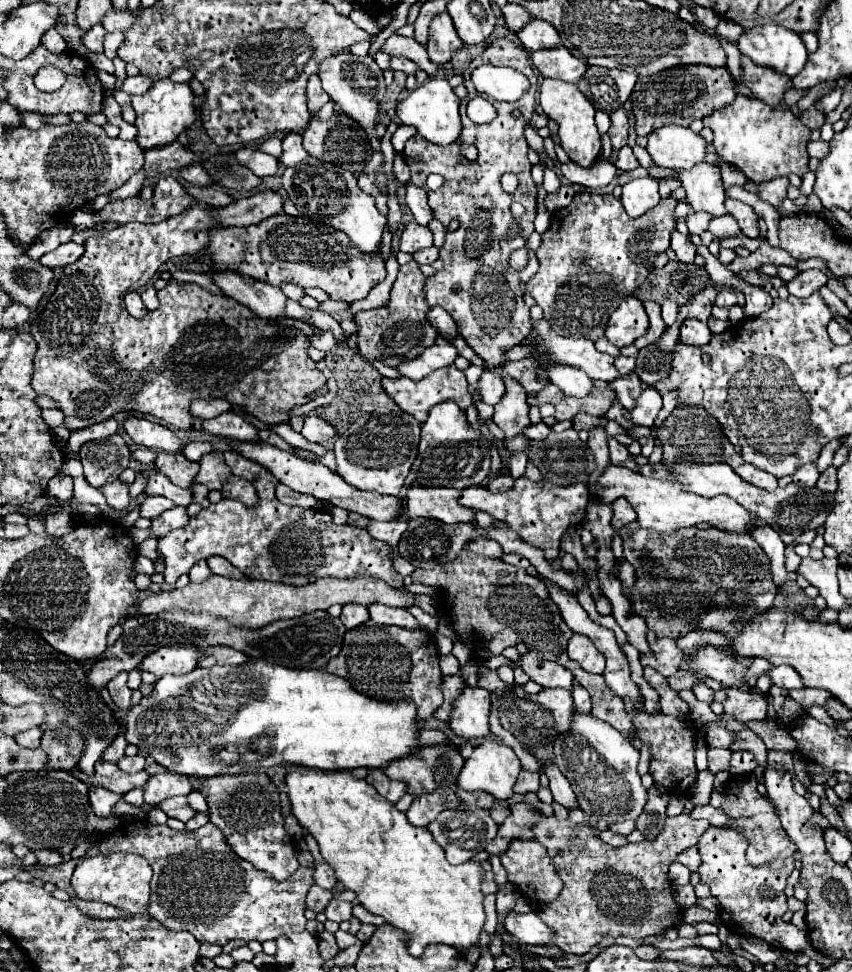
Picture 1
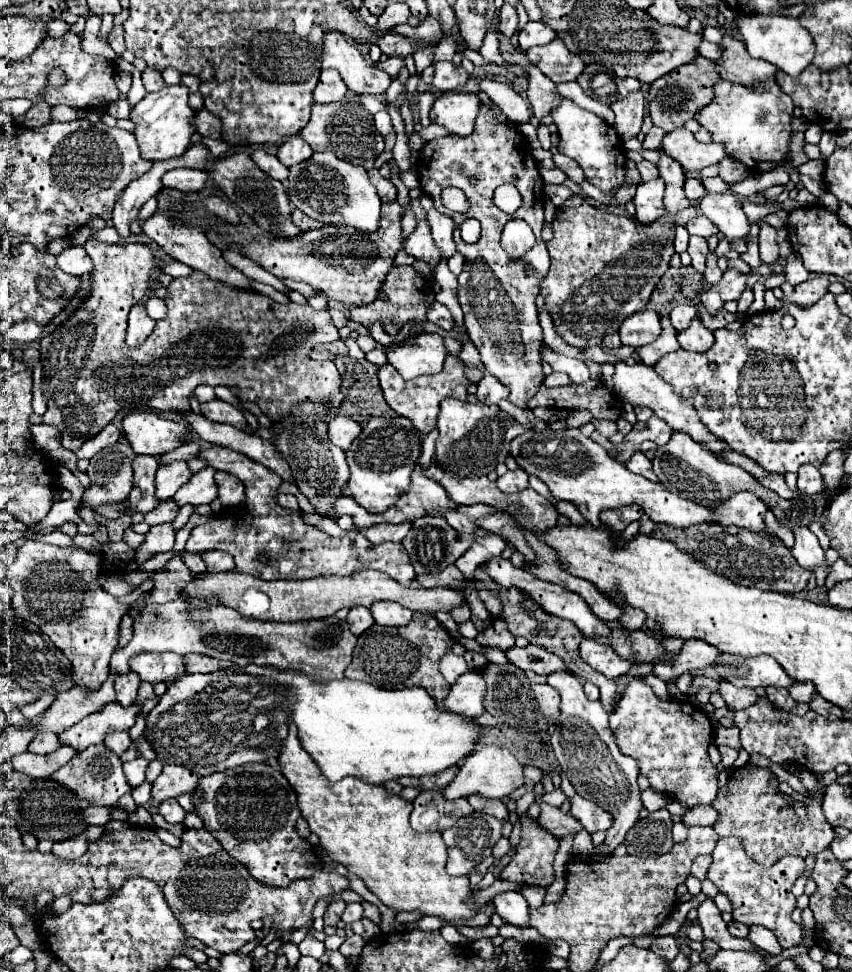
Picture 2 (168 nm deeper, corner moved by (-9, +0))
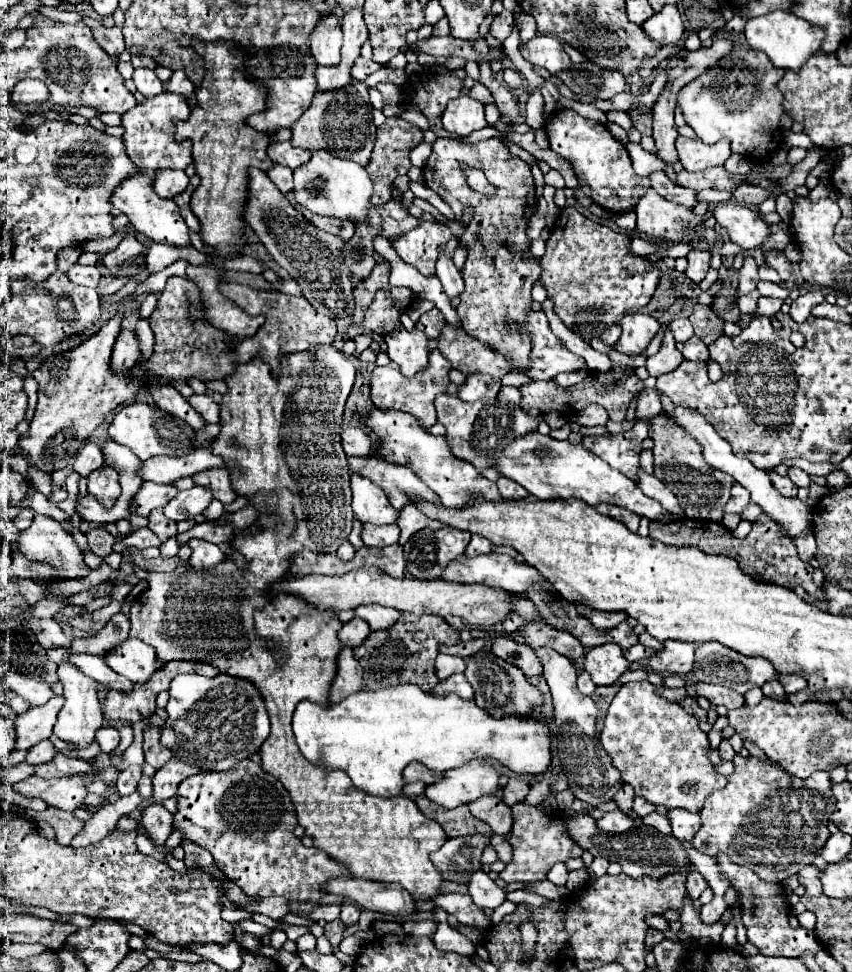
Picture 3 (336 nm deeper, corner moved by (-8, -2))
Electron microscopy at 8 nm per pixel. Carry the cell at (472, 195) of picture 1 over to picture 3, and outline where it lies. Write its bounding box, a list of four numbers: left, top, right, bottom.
[422,137,540,373]

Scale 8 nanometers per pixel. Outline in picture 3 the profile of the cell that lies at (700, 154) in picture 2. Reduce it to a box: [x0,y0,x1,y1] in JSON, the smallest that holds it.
[676,137,732,171]

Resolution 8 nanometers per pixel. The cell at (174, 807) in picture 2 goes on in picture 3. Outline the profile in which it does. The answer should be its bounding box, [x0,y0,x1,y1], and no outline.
[140,803,172,845]

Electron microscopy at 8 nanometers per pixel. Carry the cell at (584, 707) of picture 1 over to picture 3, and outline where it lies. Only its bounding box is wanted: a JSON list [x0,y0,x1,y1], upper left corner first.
[578,671,596,695]

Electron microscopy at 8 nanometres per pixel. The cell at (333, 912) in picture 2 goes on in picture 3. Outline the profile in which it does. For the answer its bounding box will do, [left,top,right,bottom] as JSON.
[324,919,346,947]

